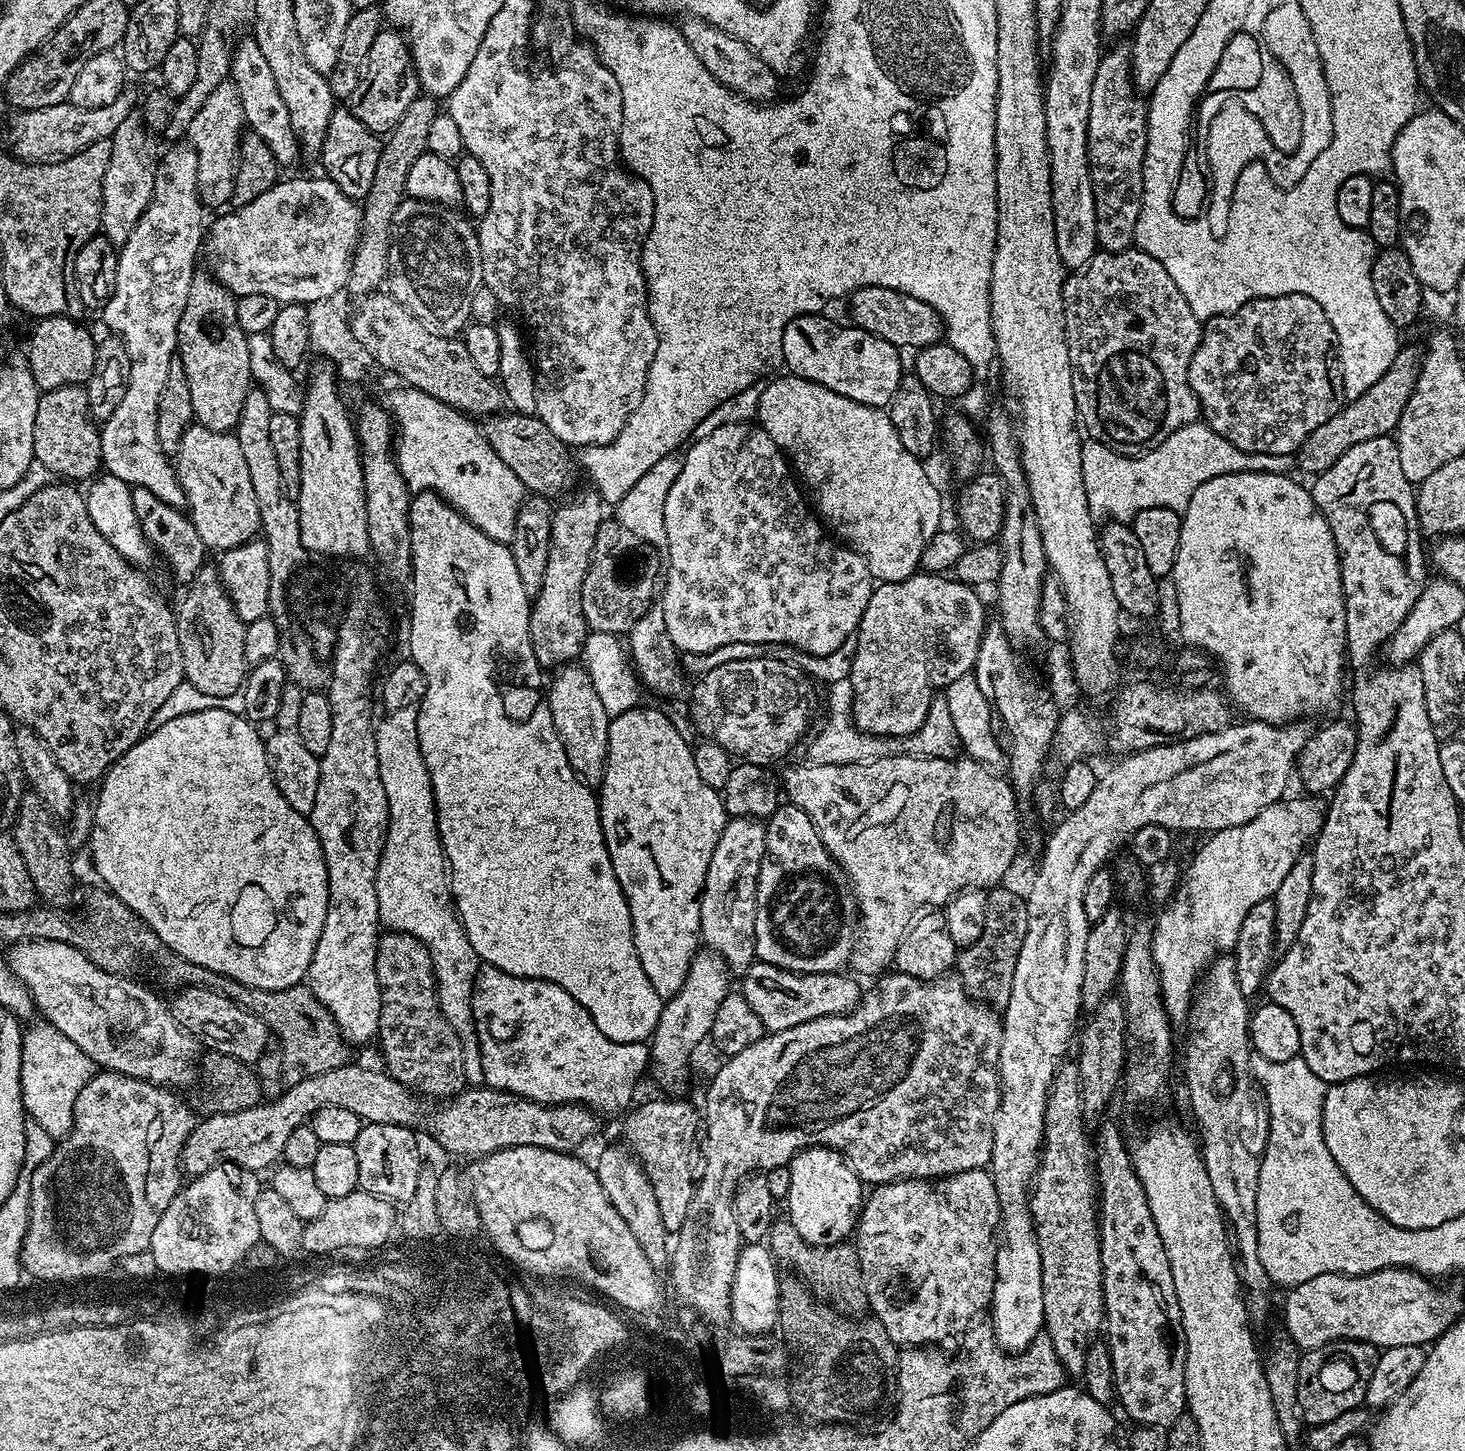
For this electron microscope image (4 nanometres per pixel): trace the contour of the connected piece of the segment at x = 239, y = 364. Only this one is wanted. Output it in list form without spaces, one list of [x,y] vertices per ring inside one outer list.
[[[197,270],[192,274],[192,281],[186,294],[186,310],[178,322],[176,351],[178,359],[186,370],[186,382],[190,385],[190,400],[195,423],[206,426],[206,430],[232,432],[244,413],[246,394],[254,386],[250,374],[250,353],[246,347],[248,335],[238,326],[236,297],[216,281],[215,276],[207,271]]]

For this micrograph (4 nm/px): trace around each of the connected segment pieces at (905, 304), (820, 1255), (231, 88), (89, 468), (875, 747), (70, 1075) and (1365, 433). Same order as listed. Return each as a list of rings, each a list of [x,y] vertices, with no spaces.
[[[866,286],[857,288],[847,301],[852,311],[851,323],[857,328],[866,330],[886,342],[890,342],[901,350],[912,348],[919,350],[928,344],[937,343],[942,336],[942,321],[940,315],[926,302],[918,298],[910,298],[898,290],[890,290],[886,286]]]
[[[778,1220],[773,1223],[769,1232],[768,1248],[781,1267],[796,1270],[795,1273],[807,1283],[830,1294],[837,1309],[850,1316],[867,1311],[870,1298],[868,1293],[866,1294],[866,1278],[860,1268],[859,1253],[853,1245],[850,1247],[850,1244],[845,1242],[832,1244],[830,1247],[814,1247],[806,1243],[786,1220]]]
[[[231,78],[211,91],[210,98],[206,99],[189,124],[186,140],[198,158],[196,189],[209,209],[223,209],[223,204],[227,205],[232,199],[236,161],[240,159],[240,137],[245,128],[242,98],[238,96],[238,86],[234,86]]]
[[[71,384],[44,392],[38,402],[38,415],[34,418],[34,454],[38,462],[42,462],[53,477],[64,482],[88,482],[101,471],[100,458],[100,428],[97,421],[92,419],[92,412],[88,408],[87,387]]]
[[[851,679],[834,681],[827,685],[828,717],[824,725],[816,732],[812,741],[809,739],[809,764],[825,764],[826,766],[846,766],[847,764],[869,764],[878,758],[887,756],[921,756],[931,760],[955,760],[961,755],[962,747],[958,730],[948,709],[948,701],[944,698],[933,699],[930,710],[926,714],[926,722],[914,734],[909,736],[875,736],[862,731],[852,717],[852,681]]]
[[[39,1022],[23,1029],[22,1050],[20,1051],[20,1089],[25,1113],[38,1121],[46,1130],[46,1134],[57,1138],[68,1135],[74,1122],[74,1102],[78,1102],[78,1094],[82,1094],[82,1086],[90,1082],[98,1069],[96,1063],[86,1054],[86,1050],[78,1050],[62,1030],[53,1024]]]
[[[1408,346],[1401,347],[1390,370],[1386,370],[1386,374],[1382,374],[1382,378],[1378,378],[1378,382],[1374,382],[1374,386],[1370,386],[1366,394],[1362,394],[1357,400],[1348,400],[1340,411],[1326,422],[1322,422],[1322,426],[1318,426],[1318,430],[1314,430],[1306,438],[1306,442],[1294,456],[1298,468],[1300,464],[1304,472],[1312,472],[1311,474],[1325,472],[1330,470],[1330,466],[1334,466],[1334,462],[1338,462],[1338,458],[1342,458],[1342,454],[1346,454],[1346,450],[1350,450],[1350,446],[1358,446],[1358,442],[1395,433],[1402,418],[1402,410],[1406,410],[1412,391],[1416,388],[1421,361],[1421,357],[1418,352],[1416,356],[1414,349]]]

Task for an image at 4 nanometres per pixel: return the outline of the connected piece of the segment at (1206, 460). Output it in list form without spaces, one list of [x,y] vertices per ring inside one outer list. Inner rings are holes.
[[[1203,422],[1183,424],[1166,442],[1139,456],[1124,456],[1091,438],[1081,443],[1080,453],[1088,509],[1093,517],[1108,516],[1104,518],[1112,522],[1131,521],[1142,510],[1151,508],[1169,508],[1182,514],[1202,482],[1222,474],[1256,472],[1256,452],[1238,450]]]

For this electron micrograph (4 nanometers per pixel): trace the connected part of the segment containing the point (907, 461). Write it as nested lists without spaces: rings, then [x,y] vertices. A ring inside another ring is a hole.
[[[783,375],[772,378],[777,380],[769,379],[760,388],[755,419],[759,427],[774,438],[803,487],[812,491],[811,503],[814,508],[816,503],[815,511],[819,519],[847,547],[859,552],[877,581],[893,584],[915,576],[920,568],[922,550],[926,550],[926,542],[930,542],[930,538],[934,538],[934,534],[942,528],[940,496],[932,492],[932,480],[927,476],[927,470],[916,468],[917,461],[901,449],[898,430],[893,429],[894,422],[885,409],[871,408],[850,398],[842,398],[842,394],[834,394],[834,390],[826,390],[826,386],[800,376]]]

